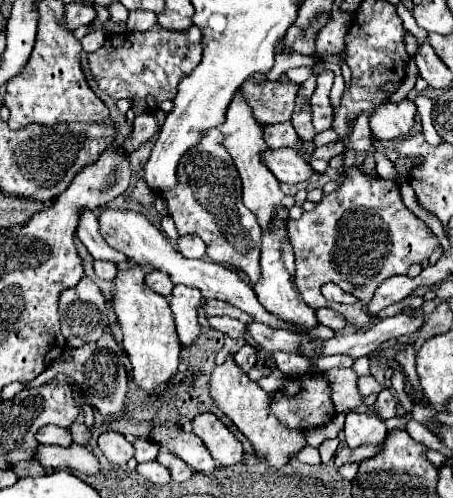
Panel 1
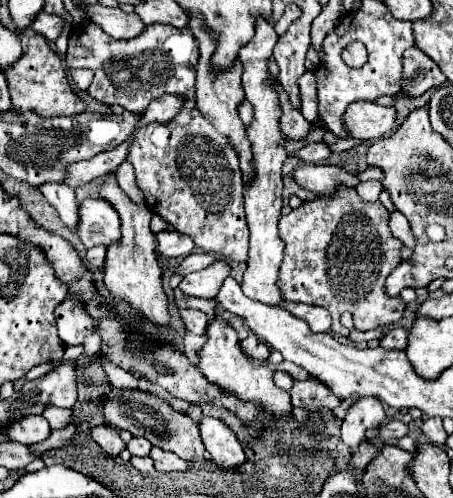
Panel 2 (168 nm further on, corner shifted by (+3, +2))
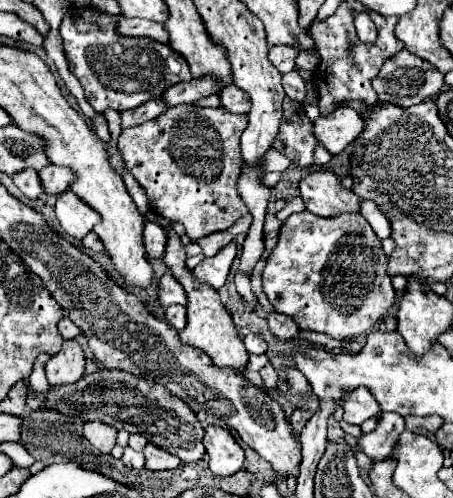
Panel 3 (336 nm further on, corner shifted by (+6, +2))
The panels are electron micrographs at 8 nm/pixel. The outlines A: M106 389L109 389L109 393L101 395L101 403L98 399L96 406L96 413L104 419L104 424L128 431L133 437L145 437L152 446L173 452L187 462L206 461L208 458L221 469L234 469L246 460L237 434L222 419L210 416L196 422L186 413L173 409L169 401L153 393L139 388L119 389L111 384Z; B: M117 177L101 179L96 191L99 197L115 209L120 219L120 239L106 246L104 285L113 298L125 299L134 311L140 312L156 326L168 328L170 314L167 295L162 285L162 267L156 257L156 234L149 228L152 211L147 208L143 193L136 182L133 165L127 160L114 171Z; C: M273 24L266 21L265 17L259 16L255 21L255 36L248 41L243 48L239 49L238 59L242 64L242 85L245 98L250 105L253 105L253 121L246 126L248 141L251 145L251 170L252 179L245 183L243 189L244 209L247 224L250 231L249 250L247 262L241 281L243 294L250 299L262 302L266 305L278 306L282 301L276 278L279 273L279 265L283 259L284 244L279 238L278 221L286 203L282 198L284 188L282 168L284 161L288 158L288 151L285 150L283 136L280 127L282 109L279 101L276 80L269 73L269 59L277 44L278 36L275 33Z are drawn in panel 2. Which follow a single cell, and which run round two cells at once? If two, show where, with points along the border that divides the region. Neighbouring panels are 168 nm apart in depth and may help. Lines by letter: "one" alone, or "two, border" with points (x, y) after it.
A: two, border (198, 422), (199, 436), (208, 457)
B: two, border (116, 177), (118, 186), (134, 202), (145, 204)
C: one

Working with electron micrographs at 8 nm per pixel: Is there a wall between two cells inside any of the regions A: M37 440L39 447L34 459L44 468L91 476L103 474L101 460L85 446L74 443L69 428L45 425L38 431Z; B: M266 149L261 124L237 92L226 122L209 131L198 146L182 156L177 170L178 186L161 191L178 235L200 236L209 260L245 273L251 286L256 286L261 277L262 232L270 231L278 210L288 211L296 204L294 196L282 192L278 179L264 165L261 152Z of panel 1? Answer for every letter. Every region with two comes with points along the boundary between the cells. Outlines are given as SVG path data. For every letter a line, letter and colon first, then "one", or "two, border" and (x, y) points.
A: two, border (73, 443), (68, 446), (39, 444)
B: two, border (219, 128), (223, 146), (231, 156), (240, 180), (243, 204), (254, 215), (262, 231)

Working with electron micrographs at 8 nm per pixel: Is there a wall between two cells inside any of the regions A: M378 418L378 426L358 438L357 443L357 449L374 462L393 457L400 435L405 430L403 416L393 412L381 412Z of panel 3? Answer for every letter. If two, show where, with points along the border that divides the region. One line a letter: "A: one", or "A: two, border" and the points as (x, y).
A: one

